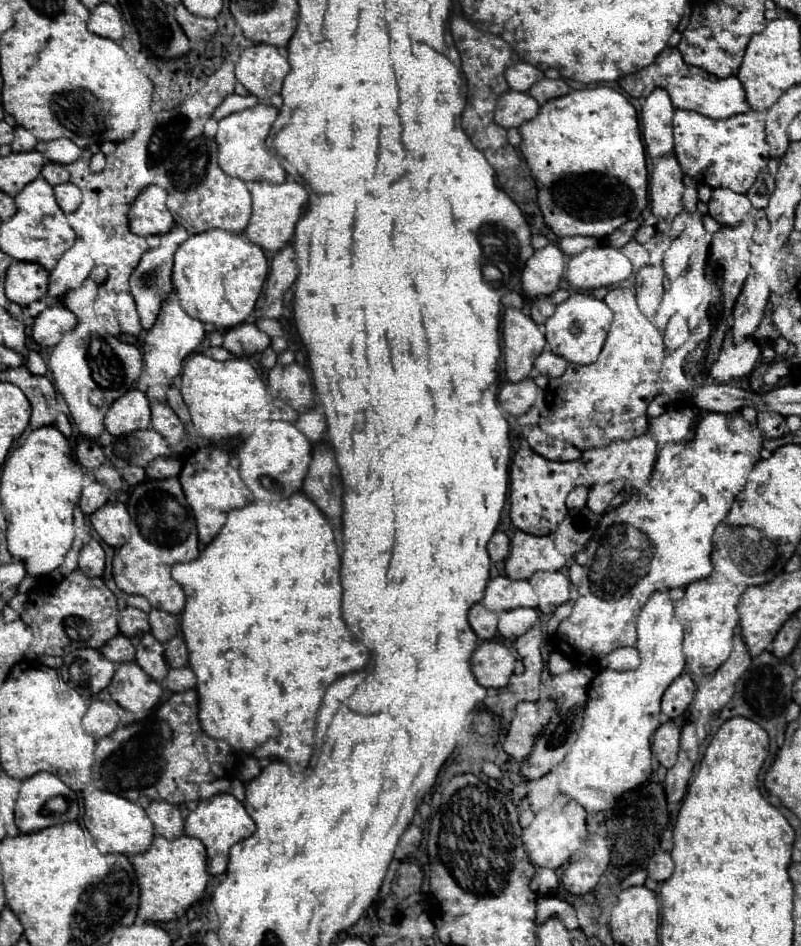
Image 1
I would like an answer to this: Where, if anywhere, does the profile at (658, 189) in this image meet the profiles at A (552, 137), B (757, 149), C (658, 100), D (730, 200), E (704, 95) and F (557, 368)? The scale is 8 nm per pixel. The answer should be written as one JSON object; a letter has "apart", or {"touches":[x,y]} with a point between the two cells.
{"A":{"touches":[647,190]},"B":{"touches":[678,164]},"C":{"touches":[661,156]},"D":"apart","E":"apart","F":"apart"}

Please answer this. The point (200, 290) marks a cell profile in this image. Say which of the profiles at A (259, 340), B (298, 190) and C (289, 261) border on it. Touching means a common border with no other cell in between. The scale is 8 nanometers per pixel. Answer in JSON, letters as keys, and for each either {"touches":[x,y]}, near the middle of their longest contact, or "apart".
{"A":{"touches":[237,324]},"B":{"touches":[255,242]},"C":{"touches":[268,274]}}

